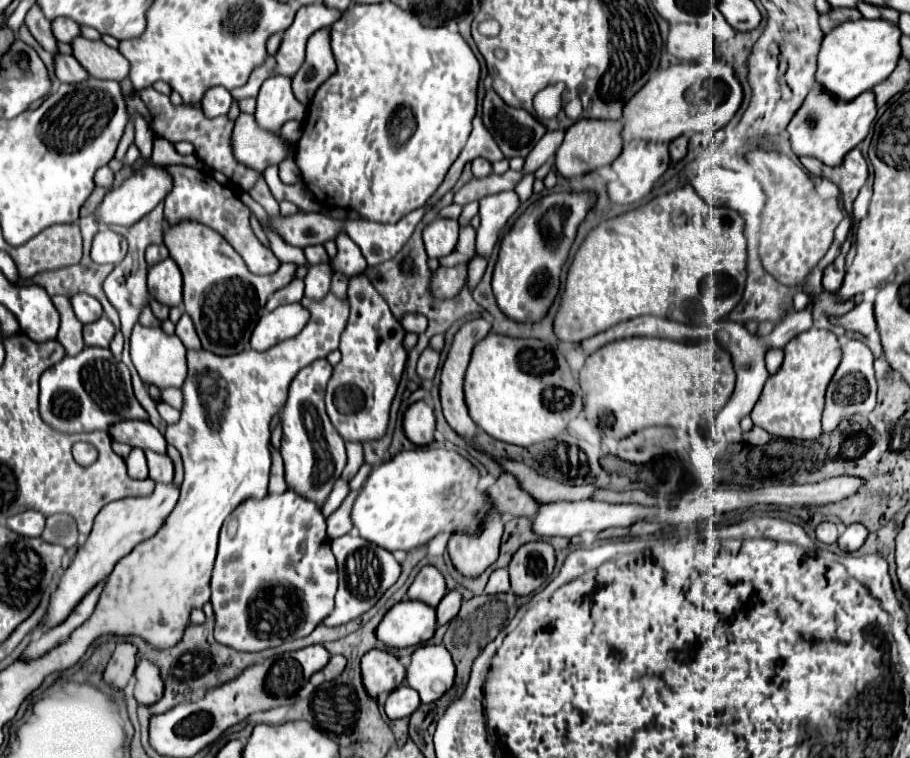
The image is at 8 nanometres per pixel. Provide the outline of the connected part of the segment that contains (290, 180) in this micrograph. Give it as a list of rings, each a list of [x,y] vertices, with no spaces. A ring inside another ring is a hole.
[[[287,158],[282,161],[278,168],[280,168],[280,180],[284,184],[294,184],[300,180],[300,170],[298,170],[294,158]]]

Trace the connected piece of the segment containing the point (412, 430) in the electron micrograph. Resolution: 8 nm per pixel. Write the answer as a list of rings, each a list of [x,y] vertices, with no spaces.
[[[424,400],[414,402],[404,414],[404,432],[408,440],[418,446],[428,446],[434,442],[434,430],[436,416],[432,406],[428,406]]]

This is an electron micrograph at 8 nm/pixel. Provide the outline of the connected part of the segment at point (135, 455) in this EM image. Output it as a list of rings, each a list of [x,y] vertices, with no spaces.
[[[132,448],[130,456],[126,458],[126,466],[128,466],[128,474],[136,480],[144,480],[148,478],[148,466],[146,466],[146,456],[144,450]]]

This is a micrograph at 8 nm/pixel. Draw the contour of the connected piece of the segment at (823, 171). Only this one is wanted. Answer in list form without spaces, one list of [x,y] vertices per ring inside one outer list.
[[[858,148],[850,150],[846,154],[844,162],[836,168],[824,166],[814,158],[802,158],[802,164],[810,174],[828,178],[830,182],[834,182],[840,188],[844,208],[852,217],[854,198],[858,196],[860,188],[866,184],[866,178],[868,178],[868,164],[866,164],[864,156],[860,154],[860,150]]]

